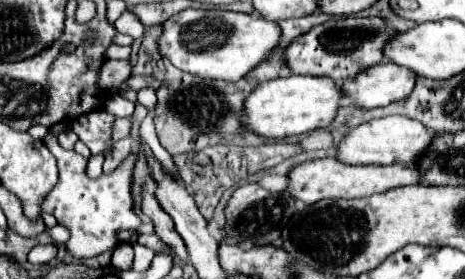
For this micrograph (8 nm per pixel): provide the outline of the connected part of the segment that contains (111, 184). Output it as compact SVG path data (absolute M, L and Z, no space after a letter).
M47 139L47 147L57 159L59 181L53 187L53 191L47 195L47 199L43 201L41 209L55 215L57 223L69 229L71 237L65 243L67 253L71 253L77 261L97 257L105 251L113 251L119 245L119 239L117 239L119 231L141 229L143 223L133 211L133 195L131 195L133 169L139 155L137 149L133 149L133 153L113 173L91 179L87 175L87 159L83 155L79 155L77 151L61 149L55 139Z

